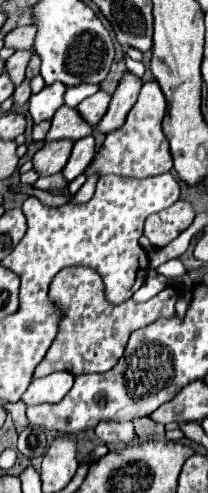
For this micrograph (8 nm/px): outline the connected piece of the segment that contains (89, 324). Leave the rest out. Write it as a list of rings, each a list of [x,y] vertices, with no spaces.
[[[63,268],[53,278],[49,288],[49,300],[59,306],[61,312],[57,324],[59,330],[45,360],[41,360],[33,376],[41,378],[57,370],[67,370],[71,374],[107,372],[109,368],[113,368],[113,362],[123,356],[129,334],[137,328],[143,328],[145,324],[151,324],[157,318],[173,318],[179,298],[179,290],[161,290],[155,298],[141,304],[127,300],[119,306],[107,306],[103,280],[97,272],[89,268]]]

